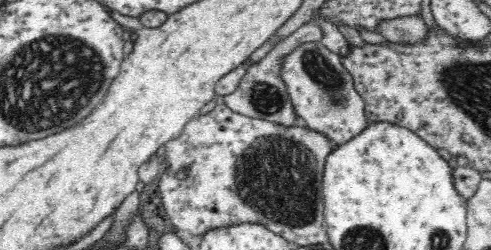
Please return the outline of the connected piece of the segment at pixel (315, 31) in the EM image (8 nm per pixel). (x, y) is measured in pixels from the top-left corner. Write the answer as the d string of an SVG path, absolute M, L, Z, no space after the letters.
M315 21L303 24L295 33L275 44L263 59L253 64L253 67L245 73L235 91L223 96L223 103L230 110L249 118L271 121L283 126L299 124L299 119L295 114L293 104L291 104L291 98L286 92L286 83L281 76L281 67L283 67L283 61L285 61L284 57L287 57L287 54L290 54L296 47L312 41L319 41L321 37L323 37L323 31Z

